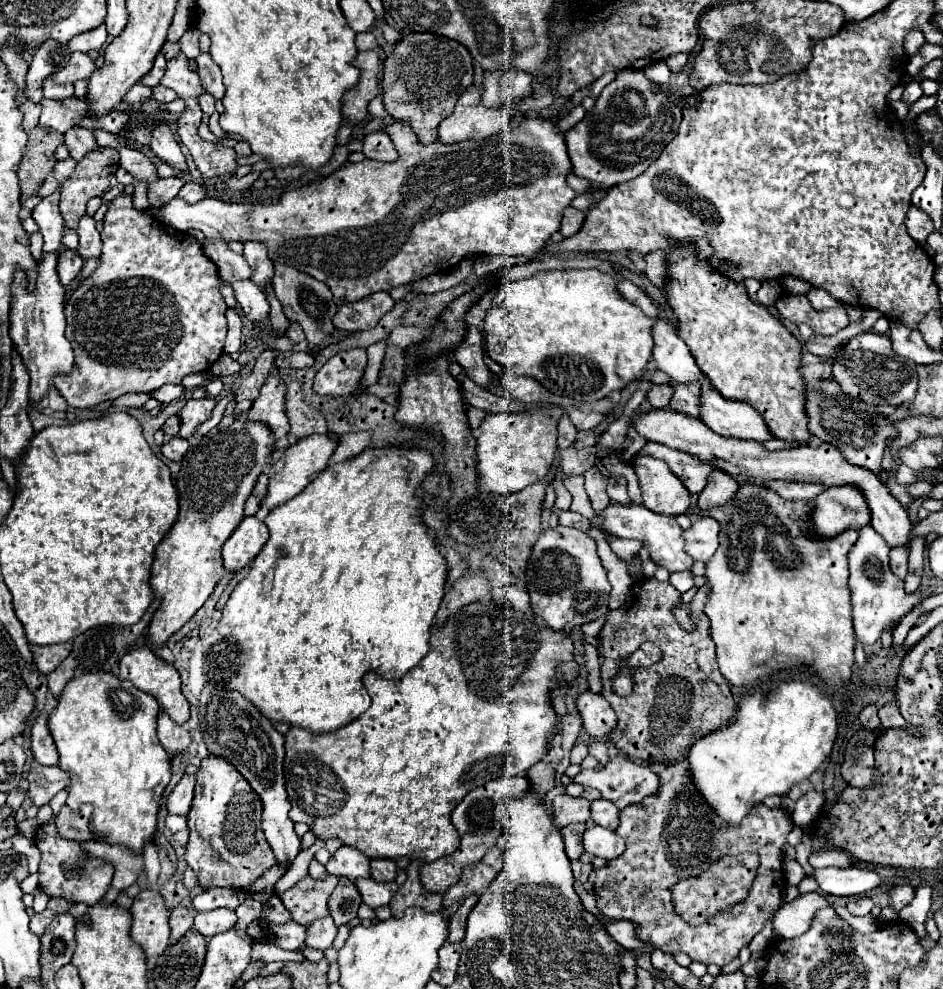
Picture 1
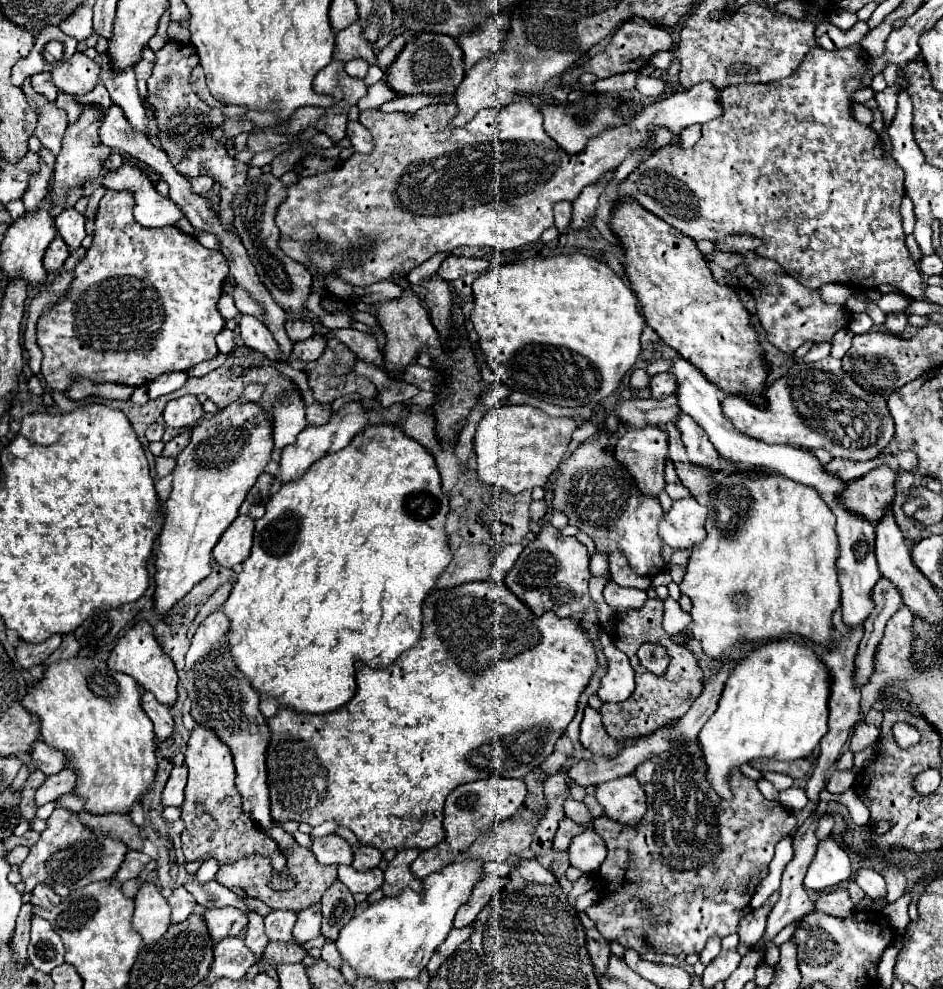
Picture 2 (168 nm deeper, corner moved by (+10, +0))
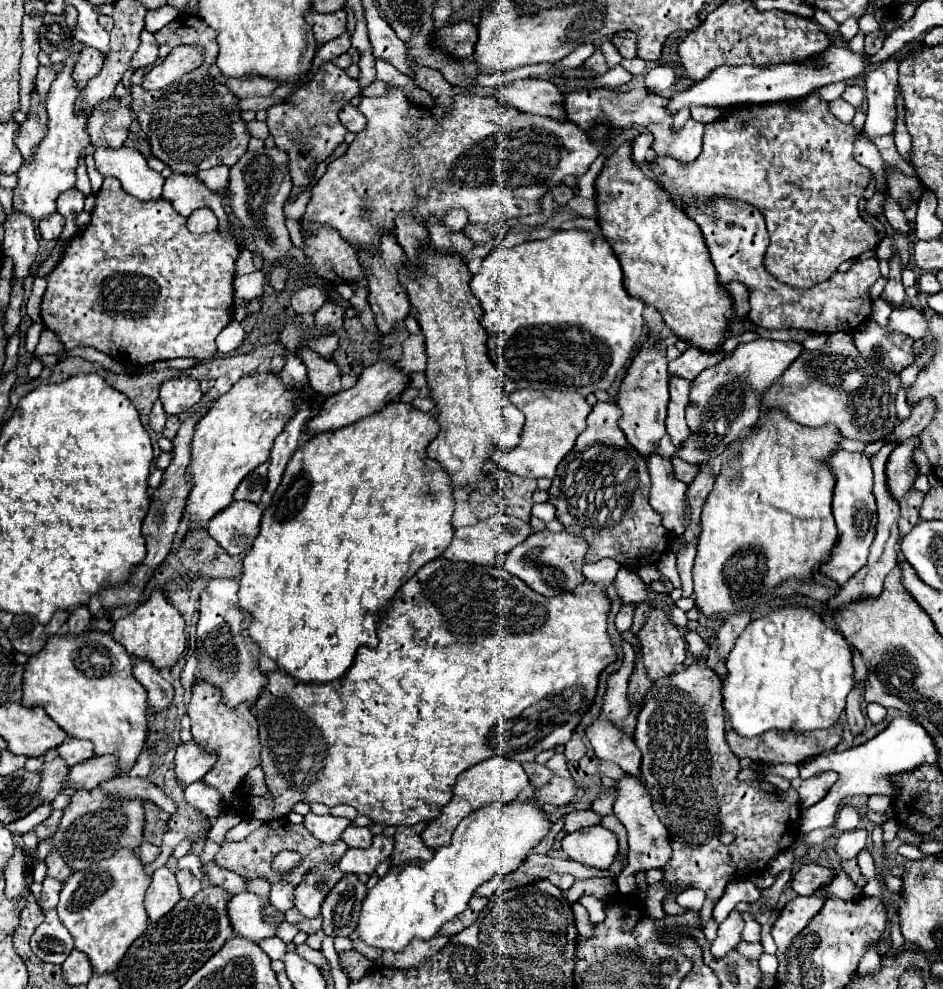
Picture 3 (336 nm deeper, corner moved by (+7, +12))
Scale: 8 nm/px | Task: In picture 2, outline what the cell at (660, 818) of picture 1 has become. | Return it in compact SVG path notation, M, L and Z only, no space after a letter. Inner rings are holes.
M698 741L694 743L676 743L674 751L668 751L666 755L660 755L660 759L652 759L650 763L644 763L642 767L638 767L636 771L636 779L640 781L640 785L646 791L646 815L642 817L640 823L636 823L634 827L618 823L606 815L600 815L598 819L592 821L592 829L596 833L602 835L602 839L606 841L608 847L608 857L602 863L602 867L598 871L594 871L592 875L598 879L604 879L610 885L610 893L604 893L592 907L586 909L586 915L596 923L600 935L606 941L618 941L624 949L634 949L636 953L670 953L670 955L700 955L700 951L706 947L706 941L710 937L726 937L732 933L738 933L738 925L740 921L746 917L746 913L750 911L750 899L758 887L758 883L762 881L762 877L768 875L768 865L774 857L774 845L786 837L792 835L794 829L798 827L796 817L784 809L778 801L766 801L762 797L762 793L756 787L756 781L742 775L738 771L738 775L734 775L734 803L722 803L722 799L718 799L718 795L714 795L712 787L706 783L706 767L702 767L702 751L698 747Z

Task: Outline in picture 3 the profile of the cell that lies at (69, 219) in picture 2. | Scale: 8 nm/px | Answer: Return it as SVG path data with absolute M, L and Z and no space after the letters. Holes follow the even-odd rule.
M75 187L57 197L57 211L65 217L65 227L61 231L61 239L67 241L79 231L79 227L75 225L75 213L83 211L83 203L85 203L85 195Z

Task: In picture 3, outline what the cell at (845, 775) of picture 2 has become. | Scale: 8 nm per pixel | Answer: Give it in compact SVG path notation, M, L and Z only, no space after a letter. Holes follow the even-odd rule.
M825 771L825 773L813 775L809 779L793 779L791 787L797 789L801 807L811 807L811 805L815 805L817 801L821 801L827 795L829 787L835 781L837 781L837 775L833 771Z

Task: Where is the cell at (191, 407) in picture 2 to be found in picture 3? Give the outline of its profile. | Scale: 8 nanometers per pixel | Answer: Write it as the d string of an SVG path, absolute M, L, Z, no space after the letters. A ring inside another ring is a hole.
M177 377L159 385L159 399L169 415L179 415L191 409L203 397L199 381L191 377Z

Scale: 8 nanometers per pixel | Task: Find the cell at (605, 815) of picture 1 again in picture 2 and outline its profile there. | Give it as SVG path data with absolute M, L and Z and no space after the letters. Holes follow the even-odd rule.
M568 799L564 803L564 811L566 811L566 817L570 817L574 823L582 825L582 827L588 827L592 823L592 815L590 815L590 809L582 803L582 801L574 801L574 799Z

